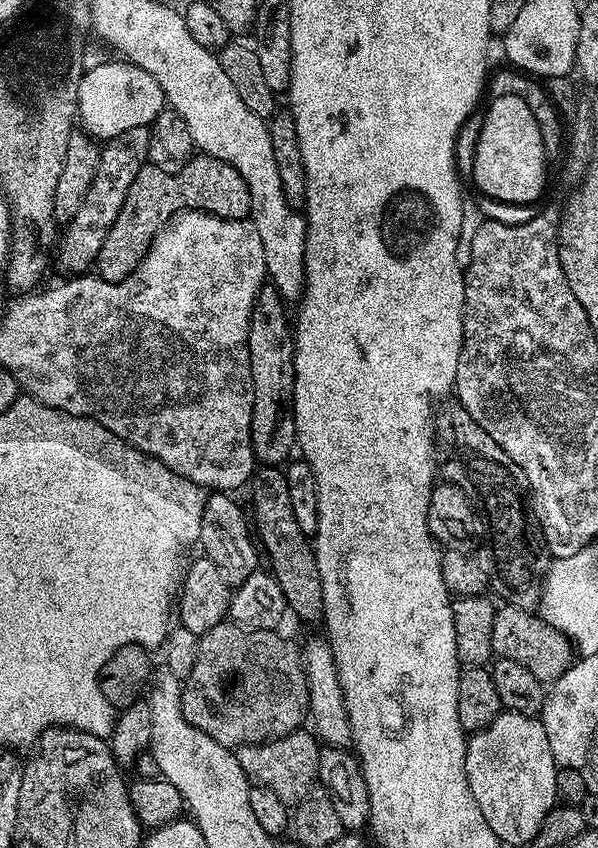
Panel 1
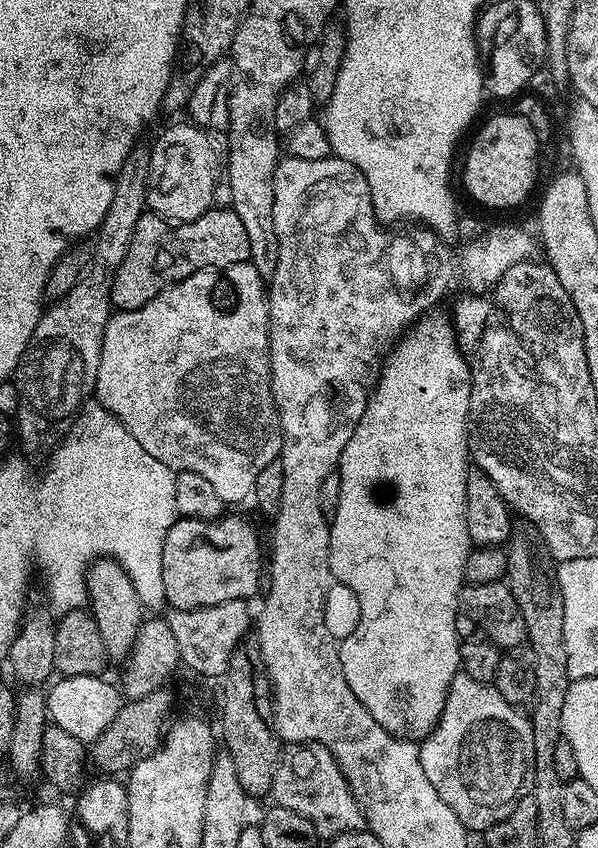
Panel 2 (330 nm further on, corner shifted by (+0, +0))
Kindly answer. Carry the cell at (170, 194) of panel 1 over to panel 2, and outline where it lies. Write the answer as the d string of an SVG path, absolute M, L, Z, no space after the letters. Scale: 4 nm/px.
M213 206L192 223L175 226L163 216L157 216L151 210L145 211L138 218L138 226L134 226L126 258L122 258L122 266L118 266L112 283L113 309L121 312L138 310L146 306L150 298L198 270L229 268L249 261L250 241L246 235L246 226L242 226L242 218L238 218L231 207Z

